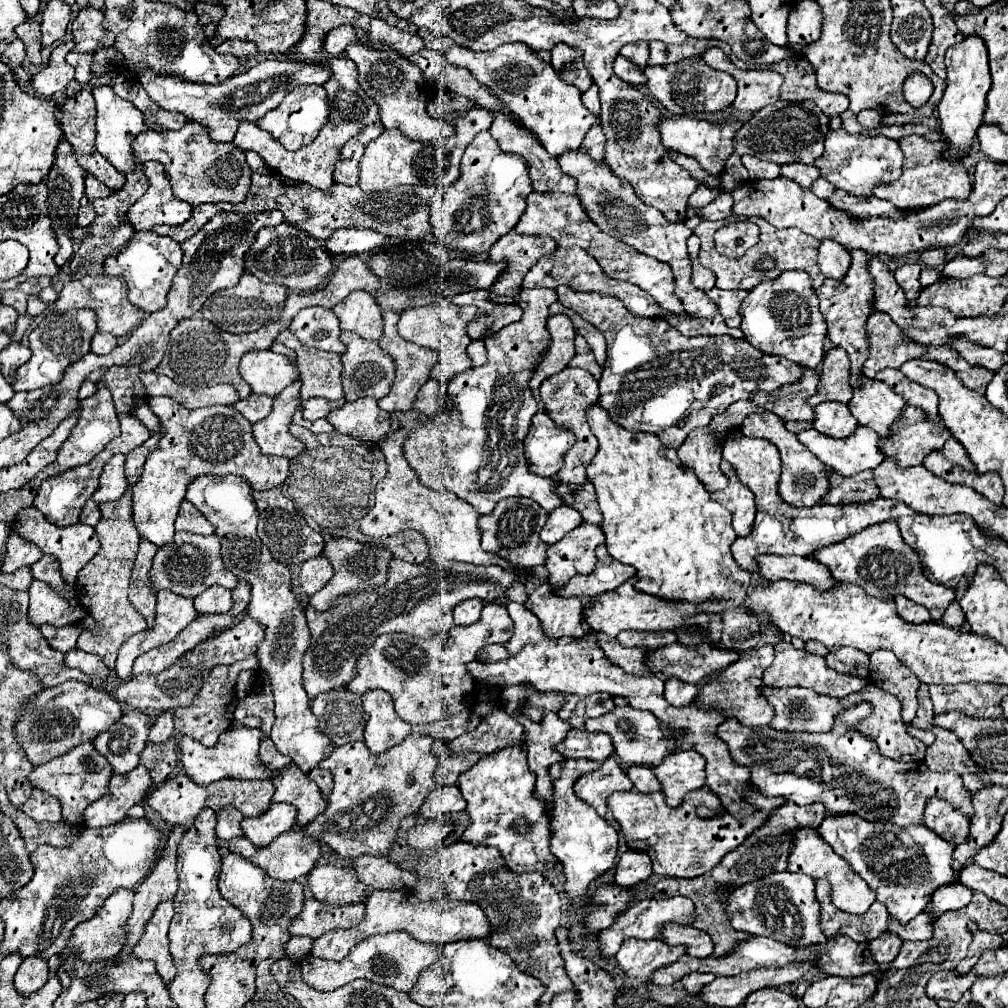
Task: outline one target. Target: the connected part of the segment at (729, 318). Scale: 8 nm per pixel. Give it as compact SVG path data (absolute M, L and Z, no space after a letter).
M712 288L708 292L708 298L720 308L720 314L724 316L728 326L740 326L740 304L746 298L746 294L746 290Z

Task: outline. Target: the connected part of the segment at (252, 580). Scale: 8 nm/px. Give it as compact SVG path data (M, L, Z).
M234 474L212 478L198 476L194 482L190 482L186 500L192 502L216 526L216 534L222 538L224 566L234 576L246 580L252 586L248 616L258 620L266 632L266 638L260 642L256 656L260 660L260 670L266 670L270 674L272 694L276 702L276 722L272 726L270 738L278 752L290 756L294 764L300 766L300 770L318 784L324 800L328 802L334 786L332 772L320 770L318 764L322 758L328 758L332 754L334 744L326 734L318 730L318 720L310 712L310 698L302 688L302 656L310 646L310 632L306 626L304 608L292 592L290 570L284 564L278 564L270 556L268 548L264 548L262 540L256 536L258 508L252 498L252 488L246 484L246 480L242 480L242 476Z

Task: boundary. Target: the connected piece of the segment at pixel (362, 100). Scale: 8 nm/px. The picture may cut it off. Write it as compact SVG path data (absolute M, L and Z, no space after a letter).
M332 58L330 70L332 70L332 78L324 84L324 88L328 92L328 100L330 100L330 116L328 116L328 124L320 130L318 138L312 144L302 146L296 152L290 152L290 150L282 148L282 144L278 144L278 140L274 140L268 132L258 128L256 122L242 122L232 144L236 148L240 148L242 152L248 152L248 150L258 152L274 172L278 172L290 180L306 182L306 184L312 184L314 188L328 190L334 184L332 172L334 172L336 160L340 158L342 144L346 144L346 140L356 136L356 132L360 132L362 128L380 122L378 106L374 104L374 100L370 100L370 96L358 84L356 64L346 58Z

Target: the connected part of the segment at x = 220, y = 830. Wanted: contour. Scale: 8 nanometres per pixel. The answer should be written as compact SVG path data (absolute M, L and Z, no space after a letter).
M232 806L224 808L224 810L218 814L216 836L218 836L220 840L224 840L224 842L228 842L228 840L232 840L232 838L244 836L244 832L242 832L242 828L240 828L242 818L244 818L244 816L242 816L236 808L232 808Z

